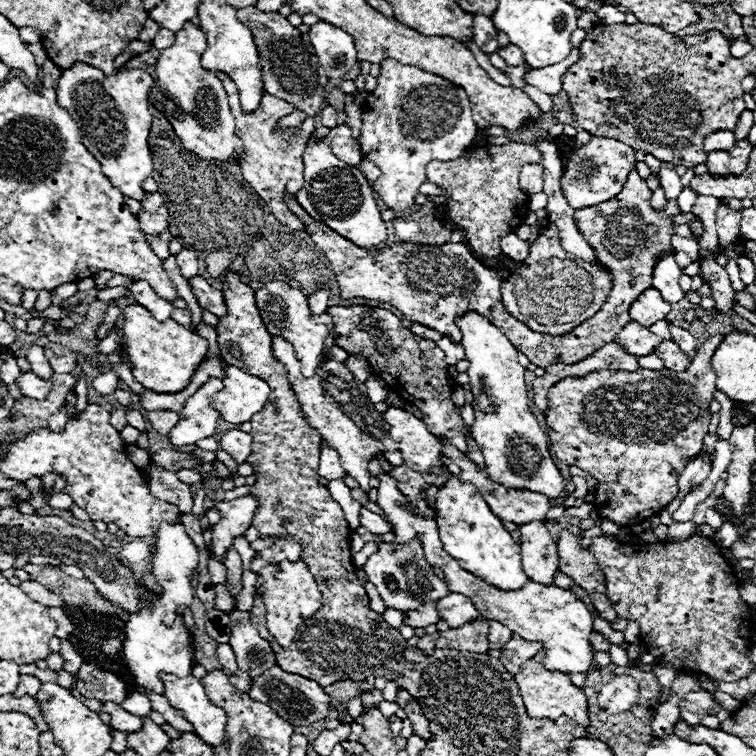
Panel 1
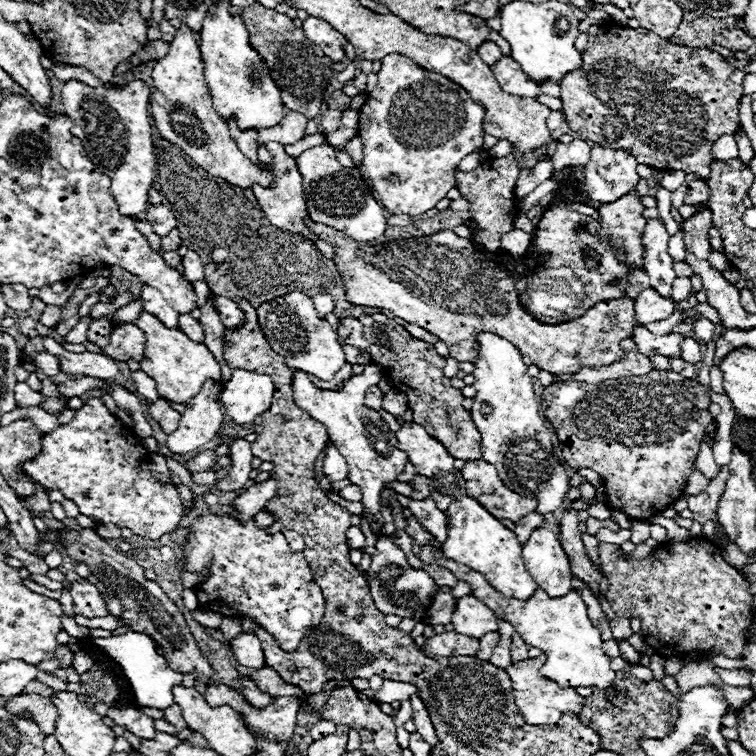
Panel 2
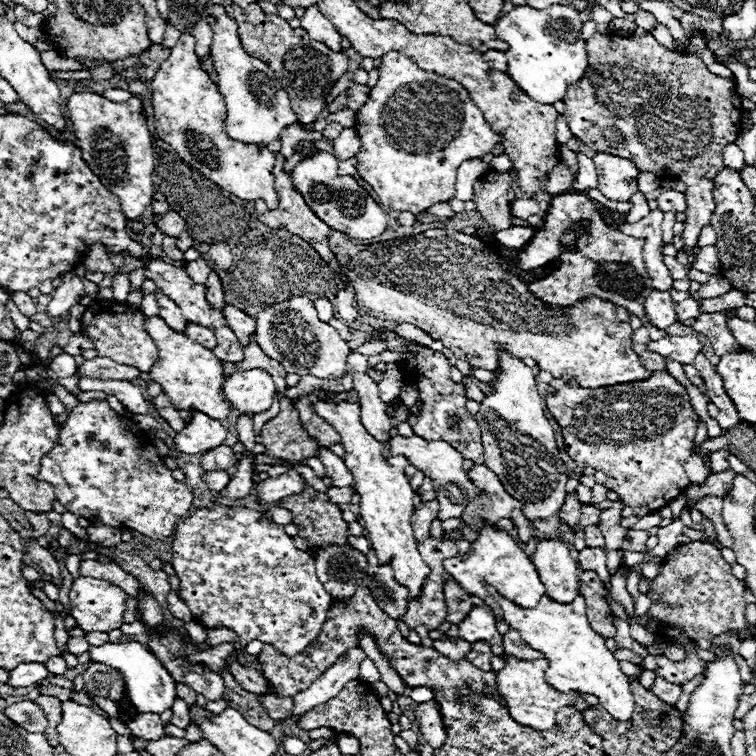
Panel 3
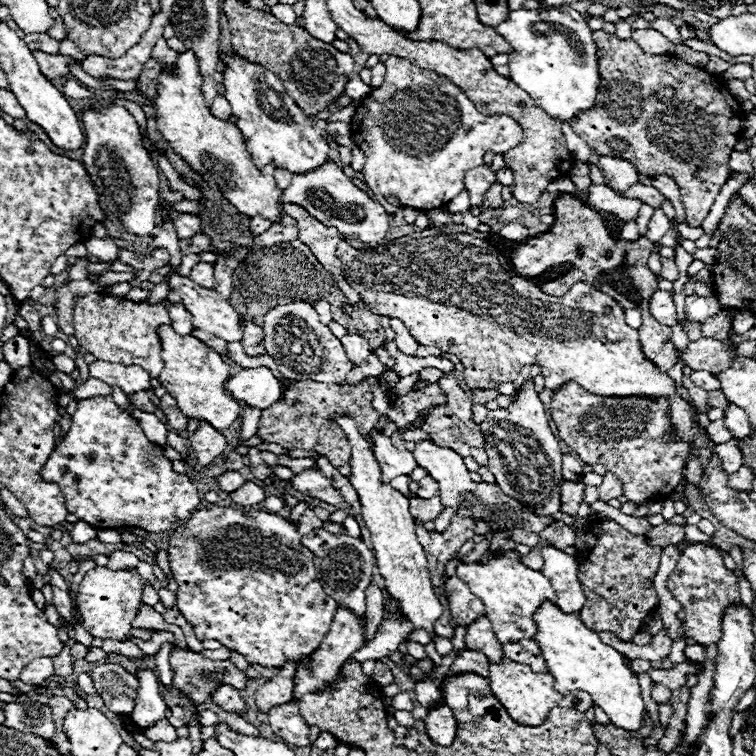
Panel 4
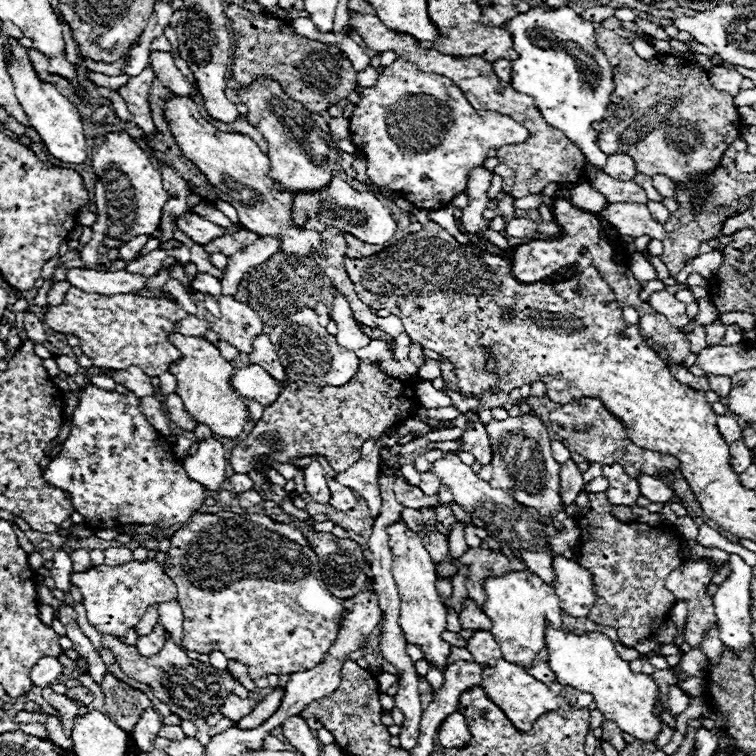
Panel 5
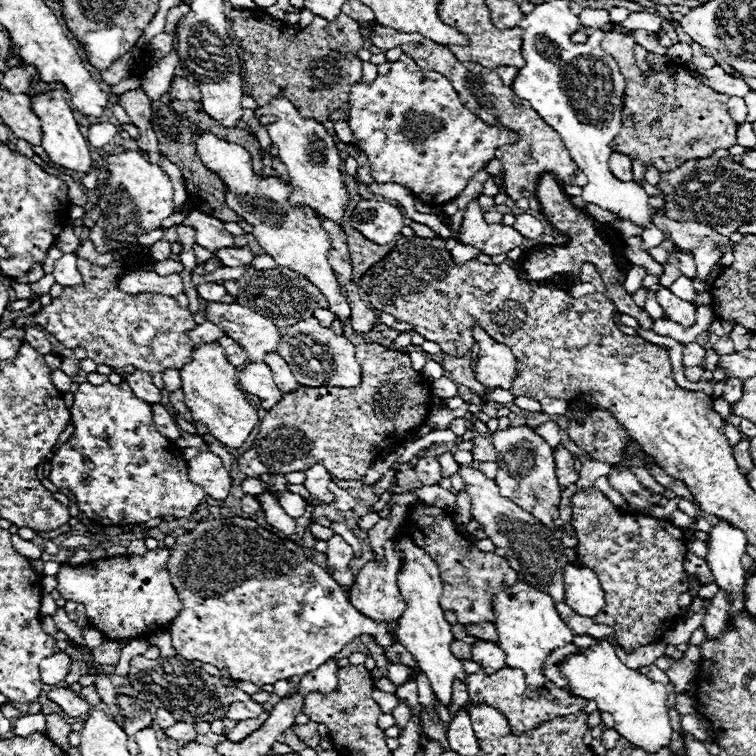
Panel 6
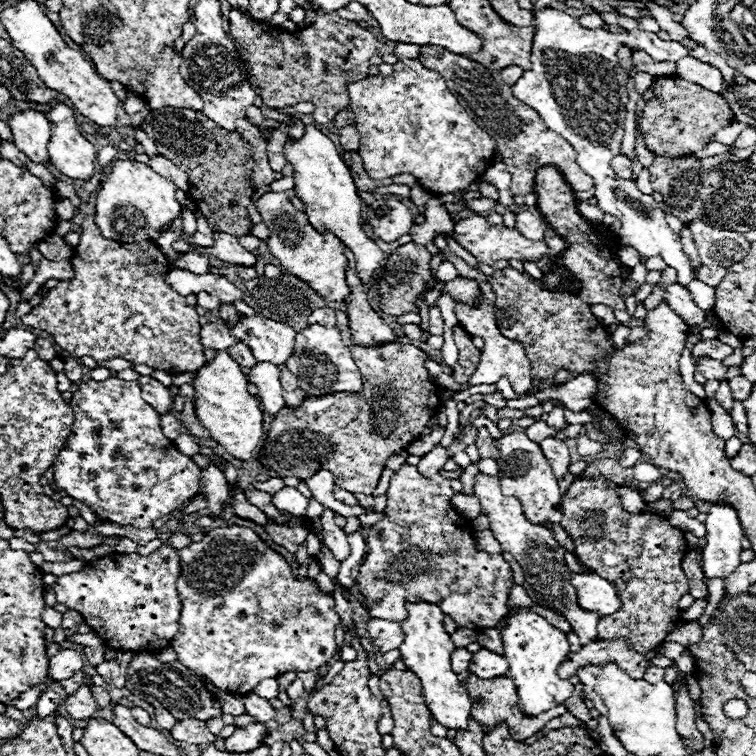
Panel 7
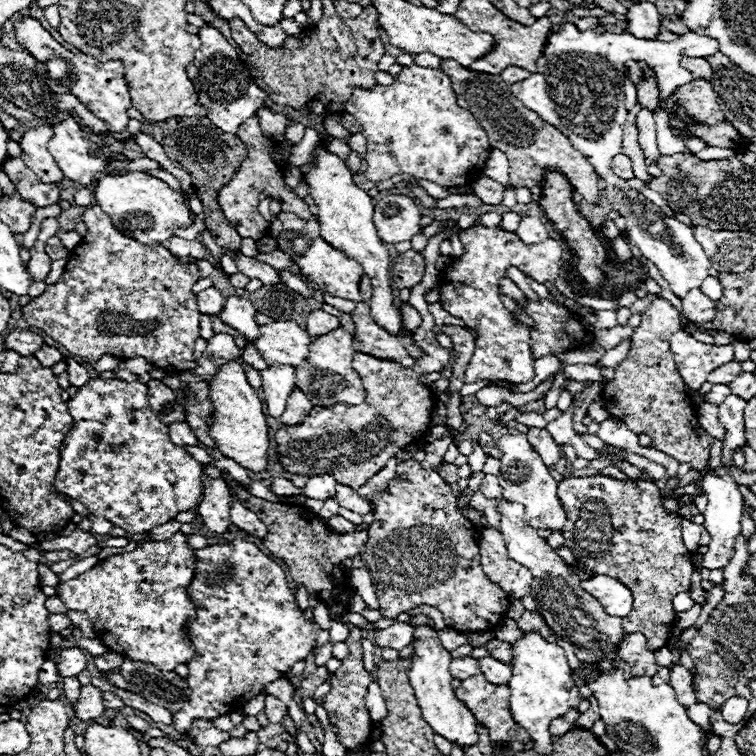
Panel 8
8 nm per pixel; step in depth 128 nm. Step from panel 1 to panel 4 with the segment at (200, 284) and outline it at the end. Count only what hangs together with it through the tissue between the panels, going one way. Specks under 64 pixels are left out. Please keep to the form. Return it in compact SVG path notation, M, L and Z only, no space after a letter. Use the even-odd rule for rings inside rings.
M240 320L240 324L244 326L244 336L242 336L242 346L244 346L244 352L248 356L260 356L264 354L264 334L262 334L262 328L250 320Z

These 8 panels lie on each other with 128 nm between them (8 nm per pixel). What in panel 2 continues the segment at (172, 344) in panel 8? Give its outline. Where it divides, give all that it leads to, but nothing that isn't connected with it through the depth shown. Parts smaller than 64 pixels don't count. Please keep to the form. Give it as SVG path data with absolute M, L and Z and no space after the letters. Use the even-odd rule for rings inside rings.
M134 324L114 326L110 334L110 344L104 348L108 356L126 362L128 358L142 358L144 352L144 332L138 330Z

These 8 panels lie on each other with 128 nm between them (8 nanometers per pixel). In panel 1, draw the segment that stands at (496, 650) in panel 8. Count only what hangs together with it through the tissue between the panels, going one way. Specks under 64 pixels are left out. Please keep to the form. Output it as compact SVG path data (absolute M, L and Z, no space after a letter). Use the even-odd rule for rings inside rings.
M434 602L422 604L418 610L408 610L408 612L402 612L402 614L404 614L404 624L412 626L412 628L424 628L424 626L436 624L440 620Z

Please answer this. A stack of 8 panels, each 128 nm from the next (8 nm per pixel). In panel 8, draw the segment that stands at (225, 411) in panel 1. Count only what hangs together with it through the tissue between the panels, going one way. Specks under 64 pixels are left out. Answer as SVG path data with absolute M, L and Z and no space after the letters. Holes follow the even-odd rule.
M270 366L260 372L262 376L262 398L266 412L274 418L280 418L286 408L286 398L296 386L296 376L292 366Z

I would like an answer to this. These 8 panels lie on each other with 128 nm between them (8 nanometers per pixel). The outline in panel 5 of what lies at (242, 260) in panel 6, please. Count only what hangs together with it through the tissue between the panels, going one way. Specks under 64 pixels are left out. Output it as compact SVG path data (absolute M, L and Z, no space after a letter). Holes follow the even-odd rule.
M240 230L240 232L234 232L234 234L228 234L228 236L220 236L216 240L210 240L208 244L204 244L202 248L208 252L208 254L214 254L214 252L222 252L224 256L230 256L234 254L236 250L240 248L246 248L248 244L256 242L260 236L256 236L256 232L252 230Z

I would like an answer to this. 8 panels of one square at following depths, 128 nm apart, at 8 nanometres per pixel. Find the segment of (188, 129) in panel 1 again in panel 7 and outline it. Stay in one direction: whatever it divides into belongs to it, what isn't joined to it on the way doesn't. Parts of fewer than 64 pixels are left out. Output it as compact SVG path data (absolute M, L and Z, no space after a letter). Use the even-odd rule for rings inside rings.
M294 190L266 192L256 202L262 222L270 230L266 238L268 252L280 262L282 268L286 268L290 274L304 280L322 298L342 304L346 296L350 294L350 288L346 286L346 262L348 260L346 260L344 250L340 248L340 240L329 231L320 233L314 230L306 214L292 204L292 198L294 198Z

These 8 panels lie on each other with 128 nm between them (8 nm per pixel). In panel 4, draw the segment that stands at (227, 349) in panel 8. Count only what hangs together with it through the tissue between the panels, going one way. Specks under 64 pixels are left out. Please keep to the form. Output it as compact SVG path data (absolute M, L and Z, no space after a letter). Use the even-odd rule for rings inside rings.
M168 302L168 312L170 312L170 324L172 328L176 328L176 332L180 334L192 334L194 326L190 322L190 314L188 310L182 306L182 304L176 304L176 302Z

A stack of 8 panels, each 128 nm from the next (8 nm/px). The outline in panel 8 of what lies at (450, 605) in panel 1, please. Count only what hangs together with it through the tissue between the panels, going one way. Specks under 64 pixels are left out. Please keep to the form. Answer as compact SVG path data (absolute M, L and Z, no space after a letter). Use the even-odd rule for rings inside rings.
M484 656L478 660L480 664L480 672L486 676L488 682L492 684L508 684L510 676L512 676L512 668L510 664L504 664L492 656Z

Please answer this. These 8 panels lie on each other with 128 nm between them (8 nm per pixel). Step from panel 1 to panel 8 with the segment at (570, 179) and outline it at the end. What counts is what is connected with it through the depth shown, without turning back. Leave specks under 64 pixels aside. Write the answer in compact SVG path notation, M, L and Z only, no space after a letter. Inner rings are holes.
M618 154L618 156L612 158L612 170L614 170L616 176L620 176L624 180L634 178L634 174L632 174L632 160L628 156L624 156L624 154Z

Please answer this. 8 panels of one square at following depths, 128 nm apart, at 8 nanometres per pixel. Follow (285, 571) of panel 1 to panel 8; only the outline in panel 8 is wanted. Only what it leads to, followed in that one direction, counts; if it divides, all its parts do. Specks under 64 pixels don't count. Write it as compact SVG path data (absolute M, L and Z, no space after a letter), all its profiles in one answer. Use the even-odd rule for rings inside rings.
M244 538L196 550L196 580L188 586L188 596L192 596L196 604L196 620L188 624L186 634L196 648L196 656L188 662L188 688L192 696L188 704L174 714L174 728L178 732L188 732L194 718L218 718L240 710L242 704L260 694L268 682L284 678L298 660L306 660L316 648L330 640L330 630L322 630L316 622L306 620L294 592L288 588L284 570L254 542ZM396 622L384 630L374 630L374 640L378 642L380 648L394 648L394 650L402 650L404 646L408 646L412 642L412 626Z

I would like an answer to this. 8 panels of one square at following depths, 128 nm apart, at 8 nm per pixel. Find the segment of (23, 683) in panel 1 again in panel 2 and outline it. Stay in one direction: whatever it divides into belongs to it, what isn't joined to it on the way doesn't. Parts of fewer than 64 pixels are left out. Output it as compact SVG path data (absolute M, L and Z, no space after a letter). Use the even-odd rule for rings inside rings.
M32 680L32 684L28 684L28 688L24 688L22 694L40 694L40 696L48 696L50 698L54 694L54 690L48 688L46 684L38 682L38 680Z

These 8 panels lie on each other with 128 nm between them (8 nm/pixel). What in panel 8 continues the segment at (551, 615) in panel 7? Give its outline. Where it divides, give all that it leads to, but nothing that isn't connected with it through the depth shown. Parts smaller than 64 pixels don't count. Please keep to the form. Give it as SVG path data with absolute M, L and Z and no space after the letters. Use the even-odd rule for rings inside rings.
M524 612L518 620L518 628L520 630L538 630L542 636L552 636L550 634L550 628L548 628L548 624L544 622L544 618L542 618L542 614L540 612Z

